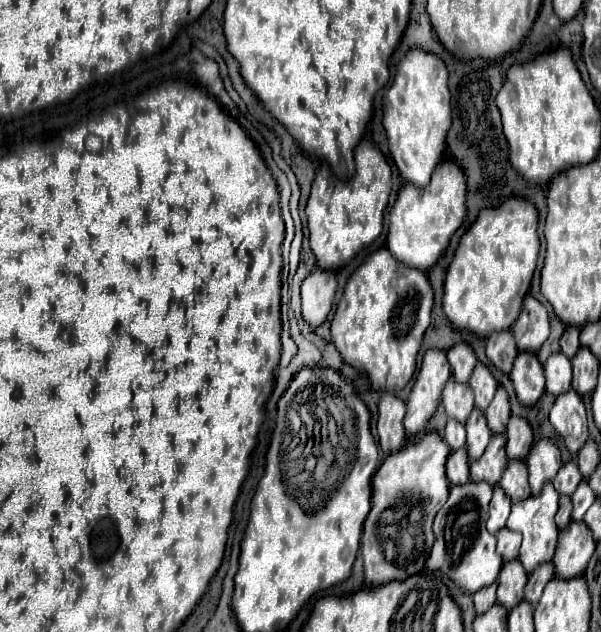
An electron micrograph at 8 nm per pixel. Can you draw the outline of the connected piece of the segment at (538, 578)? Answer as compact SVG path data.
M546 562L544 566L538 566L538 568L530 574L524 594L526 594L526 600L528 600L532 606L536 606L536 602L540 600L540 594L542 594L542 590L544 590L544 586L546 586L552 578L554 578L554 564L552 564L552 562Z

